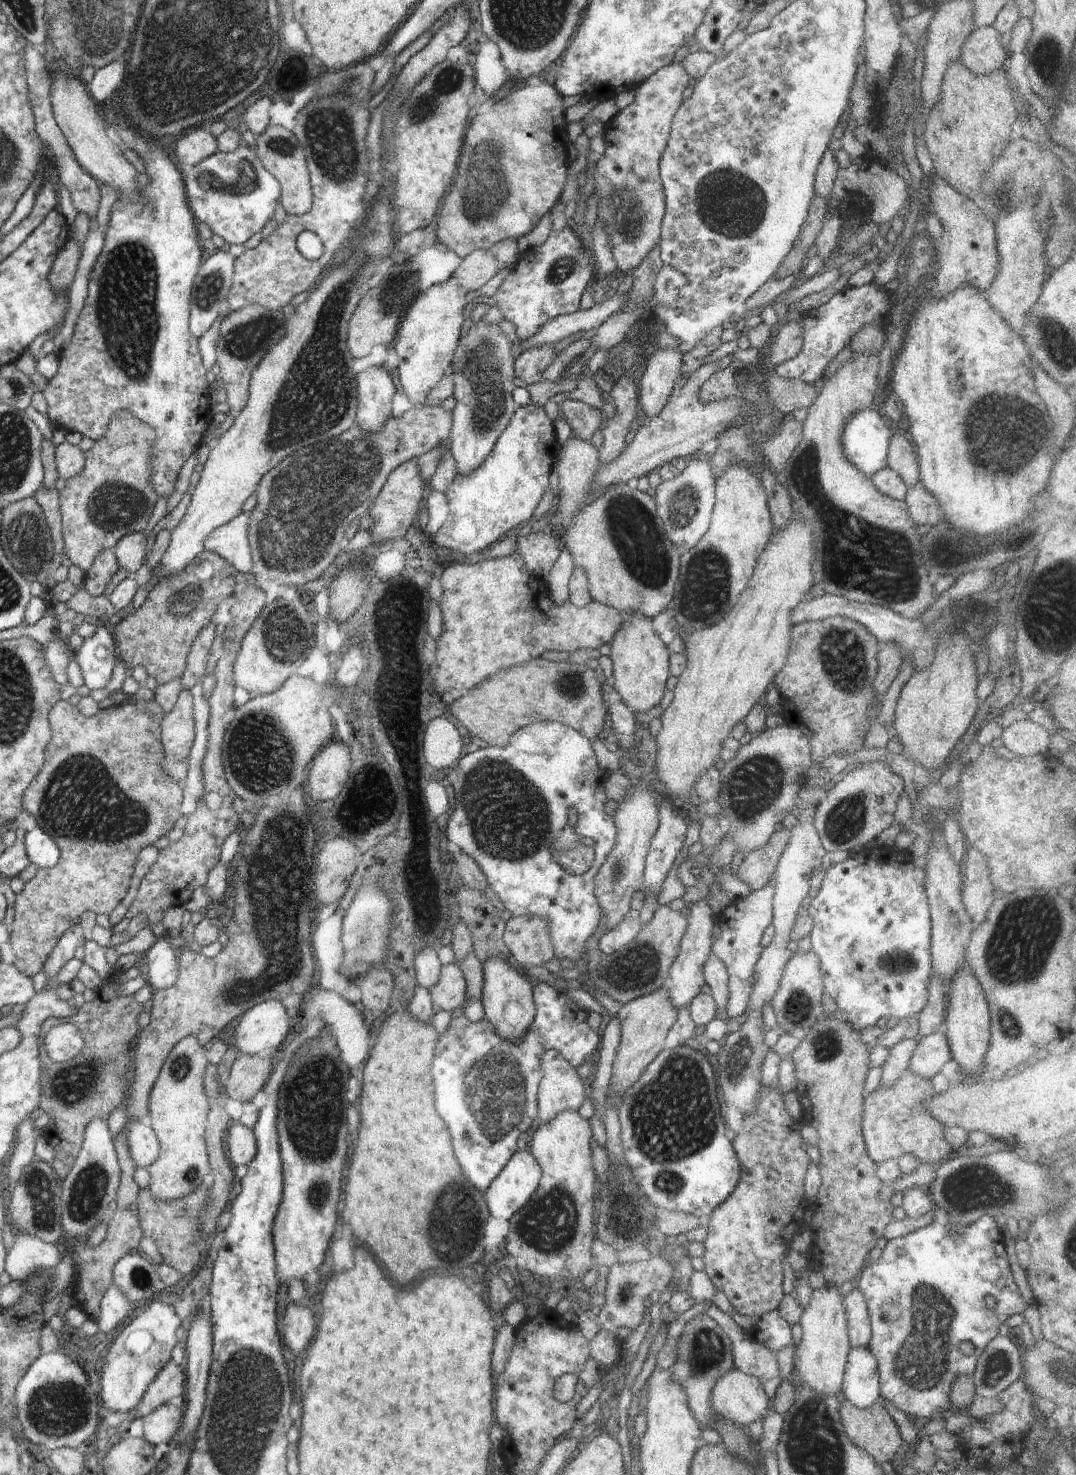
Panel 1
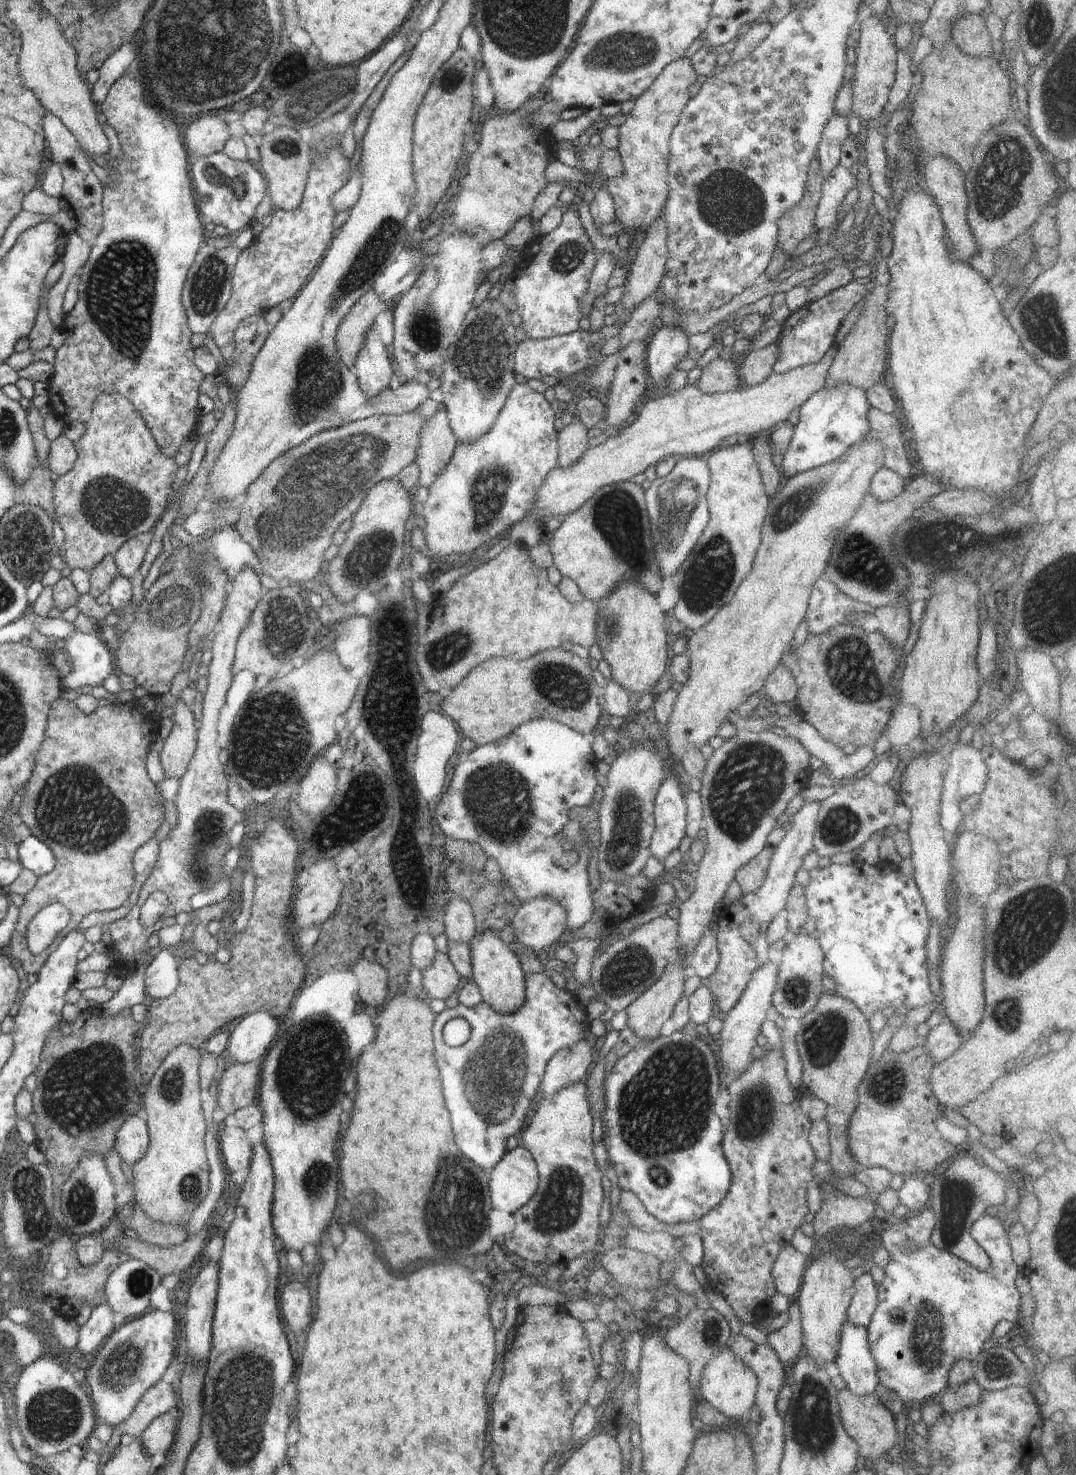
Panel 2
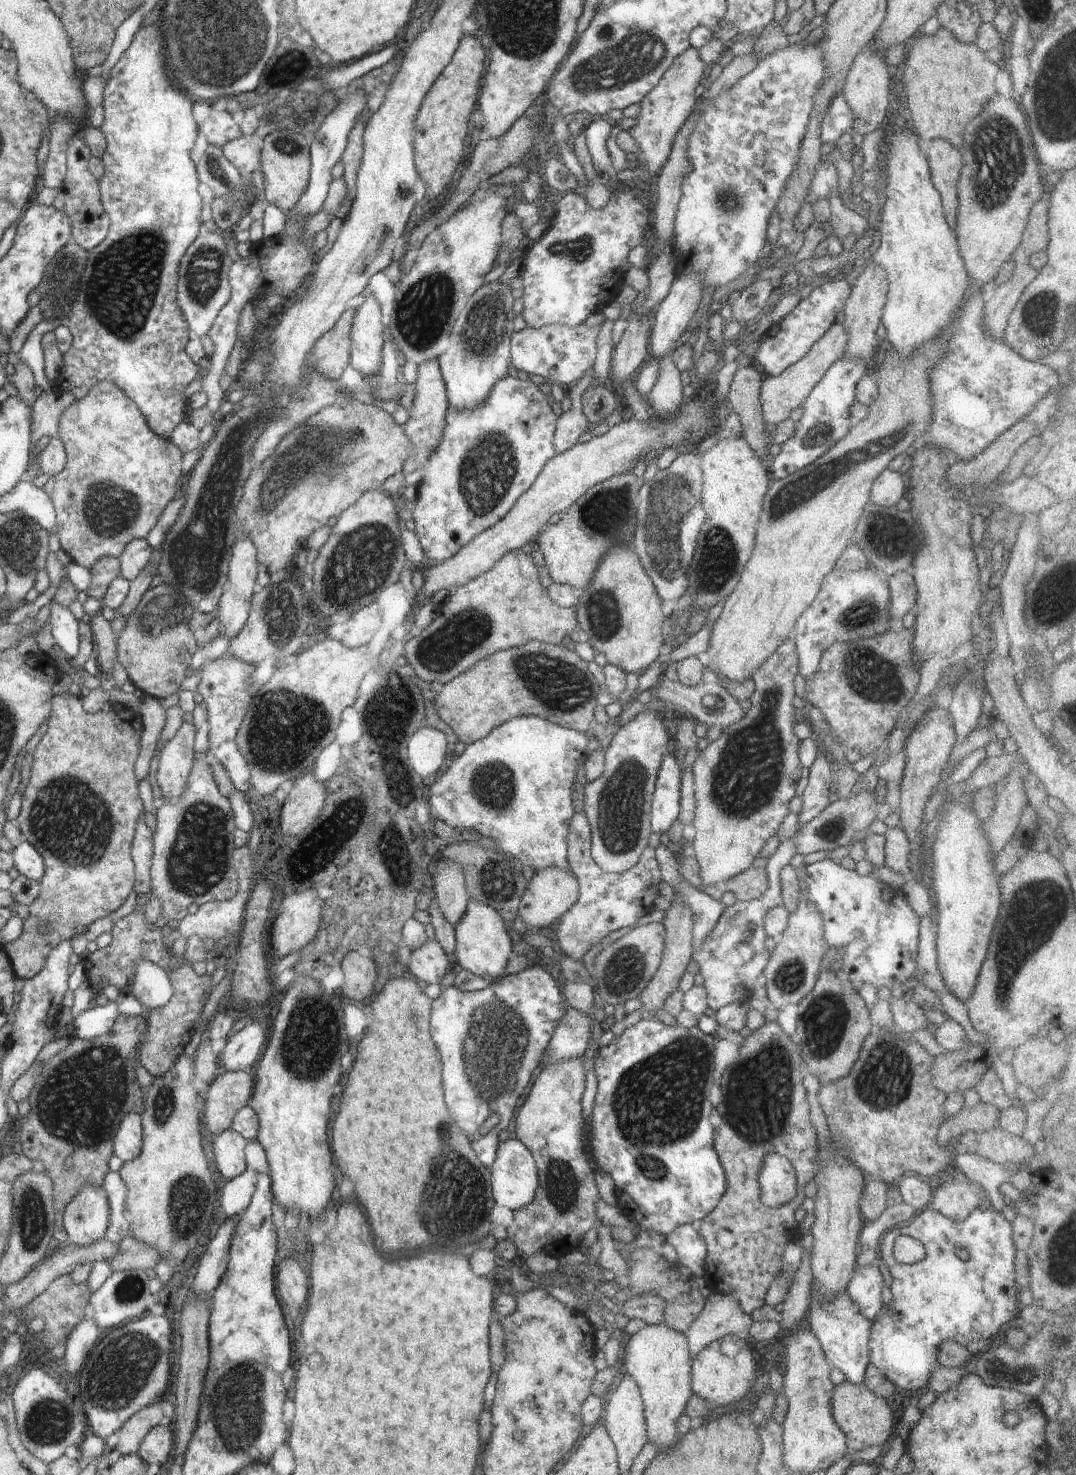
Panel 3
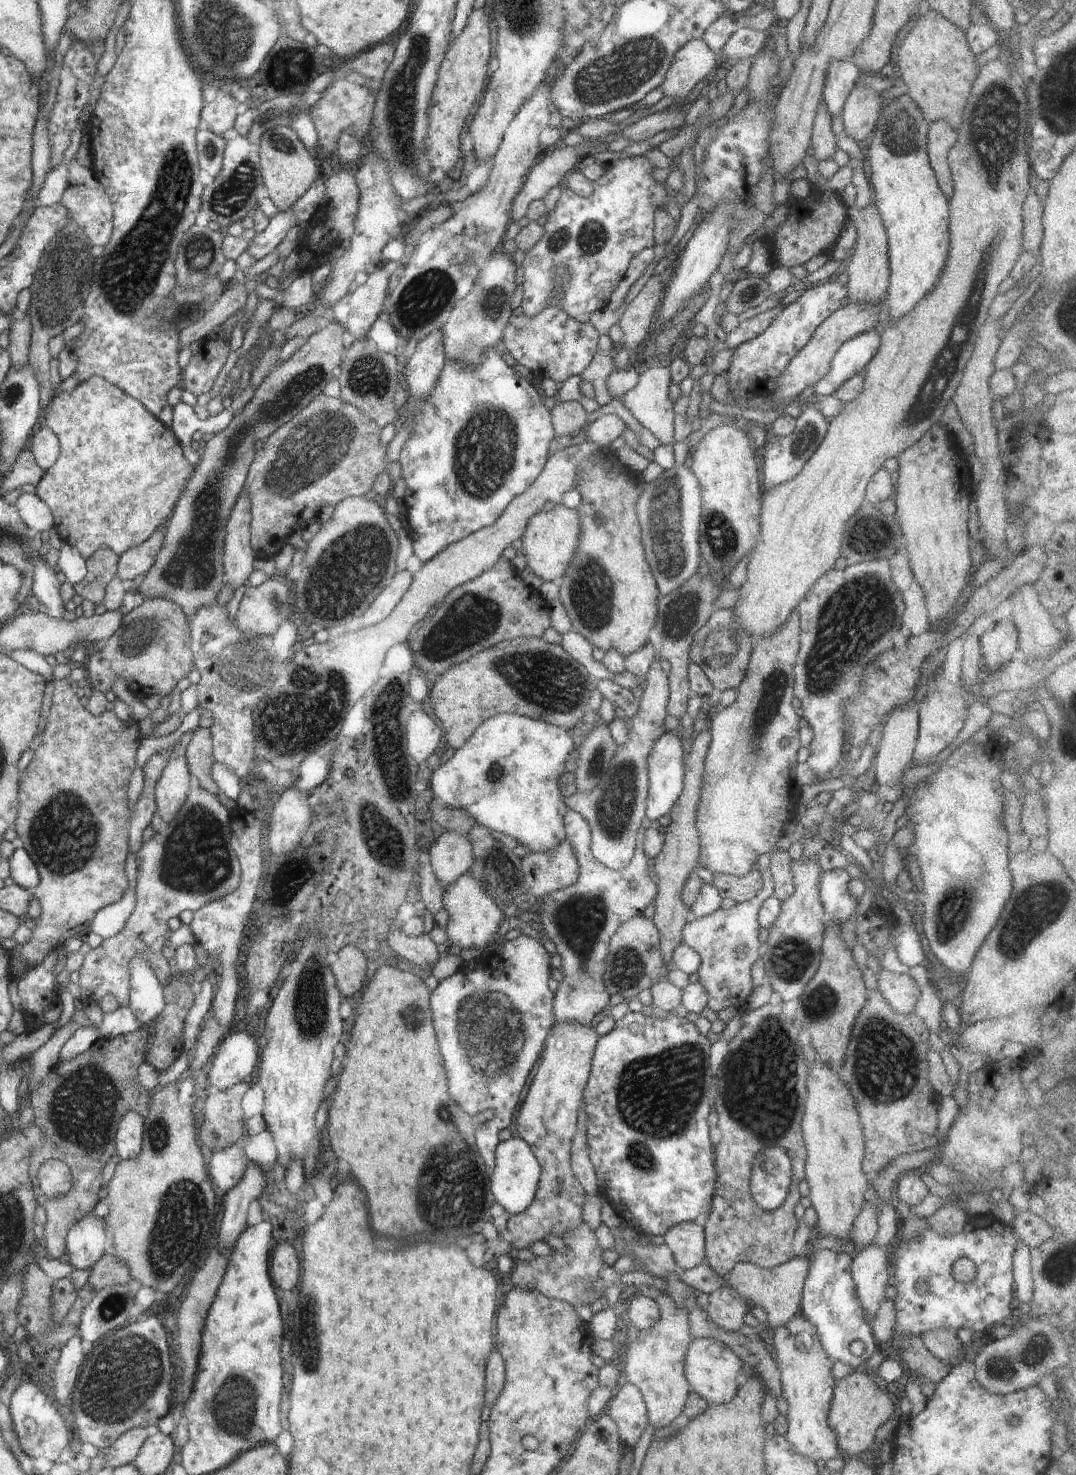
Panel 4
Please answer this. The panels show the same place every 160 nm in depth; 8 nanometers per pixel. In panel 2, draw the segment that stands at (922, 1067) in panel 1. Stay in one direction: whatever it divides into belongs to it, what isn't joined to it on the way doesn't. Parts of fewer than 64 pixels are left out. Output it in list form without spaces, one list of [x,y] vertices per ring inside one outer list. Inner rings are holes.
[[[946,1016],[940,1024],[930,1029],[924,1045],[928,1047],[929,1055],[936,1064],[954,1054],[954,1051],[961,1047],[964,1037],[959,1028]]]

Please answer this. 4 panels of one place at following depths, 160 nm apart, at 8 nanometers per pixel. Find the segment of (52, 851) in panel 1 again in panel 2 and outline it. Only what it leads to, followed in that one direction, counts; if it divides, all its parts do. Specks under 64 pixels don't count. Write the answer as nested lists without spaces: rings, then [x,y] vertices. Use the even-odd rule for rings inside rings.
[[[34,836],[27,837],[17,847],[21,865],[37,877],[48,874],[56,866],[56,860],[50,848]]]

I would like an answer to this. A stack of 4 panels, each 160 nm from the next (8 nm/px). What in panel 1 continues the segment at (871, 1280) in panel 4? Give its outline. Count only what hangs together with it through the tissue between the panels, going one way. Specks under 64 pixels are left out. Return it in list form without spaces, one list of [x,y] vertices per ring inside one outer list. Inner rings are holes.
[[[854,1289],[843,1299],[851,1348],[869,1348],[872,1338],[870,1316],[862,1292]]]

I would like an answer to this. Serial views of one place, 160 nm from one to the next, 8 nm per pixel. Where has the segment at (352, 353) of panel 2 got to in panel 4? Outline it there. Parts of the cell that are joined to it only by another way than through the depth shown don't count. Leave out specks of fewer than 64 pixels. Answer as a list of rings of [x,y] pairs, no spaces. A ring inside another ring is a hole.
[[[340,318],[328,324],[326,328],[322,328],[320,332],[312,334],[296,354],[277,365],[263,380],[258,381],[254,397],[240,410],[229,426],[226,426],[222,432],[207,437],[206,447],[200,452],[201,460],[192,472],[186,488],[182,490],[171,518],[164,526],[162,548],[154,560],[152,569],[140,584],[139,592],[145,600],[159,597],[170,600],[178,604],[184,610],[184,615],[189,618],[194,616],[200,608],[212,606],[217,602],[218,592],[225,584],[222,554],[224,554],[224,540],[226,540],[226,524],[234,510],[236,500],[245,488],[246,476],[257,451],[255,444],[292,421],[302,408],[322,394],[325,386],[336,378],[341,370],[344,330],[344,322]]]

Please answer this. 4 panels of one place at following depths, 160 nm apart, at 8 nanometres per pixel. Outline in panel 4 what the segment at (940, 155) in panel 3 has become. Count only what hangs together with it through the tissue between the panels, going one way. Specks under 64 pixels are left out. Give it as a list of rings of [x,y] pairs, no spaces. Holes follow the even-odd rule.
[[[932,122],[927,133],[927,156],[937,184],[946,198],[952,196],[952,174],[948,168],[948,150],[956,144],[956,132],[944,122]]]

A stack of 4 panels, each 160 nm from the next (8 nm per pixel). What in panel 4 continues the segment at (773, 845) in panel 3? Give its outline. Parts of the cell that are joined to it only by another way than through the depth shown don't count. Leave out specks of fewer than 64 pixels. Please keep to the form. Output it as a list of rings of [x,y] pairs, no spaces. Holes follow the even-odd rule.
[[[758,864],[752,866],[747,876],[736,877],[725,874],[716,874],[712,880],[714,889],[722,896],[736,903],[744,903],[752,900],[762,890],[762,878],[758,870]]]

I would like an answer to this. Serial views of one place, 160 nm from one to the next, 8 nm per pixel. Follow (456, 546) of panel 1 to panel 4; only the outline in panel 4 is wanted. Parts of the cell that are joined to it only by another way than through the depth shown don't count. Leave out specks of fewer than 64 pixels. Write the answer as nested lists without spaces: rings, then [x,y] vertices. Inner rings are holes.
[[[490,348],[484,352],[484,362],[476,364],[476,366],[466,366],[464,362],[458,362],[458,360],[446,360],[444,364],[444,370],[440,372],[438,376],[438,382],[434,386],[434,390],[430,392],[430,396],[426,400],[420,400],[416,402],[416,416],[414,416],[414,426],[412,426],[412,432],[410,432],[410,438],[406,440],[406,444],[400,452],[400,466],[402,466],[402,479],[406,490],[404,495],[400,499],[404,503],[407,511],[405,512],[406,518],[408,518],[407,533],[408,537],[412,541],[414,547],[414,554],[422,560],[422,563],[426,563],[438,556],[442,550],[446,550],[448,546],[463,540],[470,536],[474,532],[492,526],[504,510],[508,507],[508,504],[515,499],[516,496],[524,493],[526,488],[530,484],[533,484],[534,480],[540,476],[546,462],[549,460],[549,447],[550,442],[556,438],[552,425],[552,414],[548,410],[545,404],[542,404],[542,398],[538,394],[539,388],[535,387],[530,379],[524,378],[518,372],[508,366],[503,361],[496,348]]]

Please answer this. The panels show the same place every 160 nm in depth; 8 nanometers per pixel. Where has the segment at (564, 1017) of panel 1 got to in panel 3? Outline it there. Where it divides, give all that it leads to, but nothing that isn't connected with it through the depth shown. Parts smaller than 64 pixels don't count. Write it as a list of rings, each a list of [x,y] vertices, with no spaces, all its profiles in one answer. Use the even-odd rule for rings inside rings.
[[[541,956],[526,957],[539,965],[533,963],[532,966],[506,975],[479,991],[463,991],[456,985],[450,985],[442,989],[440,996],[431,1002],[429,1023],[432,1028],[432,1038],[438,1044],[438,1052],[442,1060],[444,1100],[448,1104],[448,1110],[452,1112],[452,1118],[456,1120],[462,1132],[468,1134],[476,1156],[487,1169],[495,1163],[497,1144],[500,1141],[496,1138],[498,1134],[482,1135],[478,1130],[494,1112],[500,1114],[500,1121],[496,1126],[498,1132],[510,1126],[516,1102],[520,1096],[526,1094],[526,1086],[532,1080],[534,1070],[545,1061],[549,1042],[552,1040],[555,1028],[563,1019],[567,1004],[562,990],[558,988],[559,983],[540,965],[543,962]]]

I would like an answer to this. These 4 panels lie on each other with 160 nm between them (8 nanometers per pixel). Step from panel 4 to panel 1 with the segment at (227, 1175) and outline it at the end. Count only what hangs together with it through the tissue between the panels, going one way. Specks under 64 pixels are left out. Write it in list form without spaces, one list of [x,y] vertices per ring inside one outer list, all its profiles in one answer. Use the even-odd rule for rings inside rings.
[[[230,1123],[225,1138],[226,1151],[233,1167],[249,1165],[257,1151],[255,1132],[239,1123]]]

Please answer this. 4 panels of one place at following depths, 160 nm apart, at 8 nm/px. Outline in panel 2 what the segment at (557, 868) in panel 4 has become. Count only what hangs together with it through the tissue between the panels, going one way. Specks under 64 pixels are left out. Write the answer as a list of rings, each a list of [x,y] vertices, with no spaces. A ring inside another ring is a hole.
[[[537,896],[522,902],[512,919],[515,947],[534,948],[537,954],[543,948],[557,944],[567,929],[567,910],[556,899]]]

